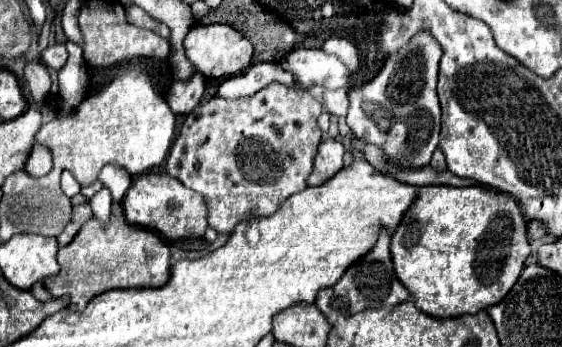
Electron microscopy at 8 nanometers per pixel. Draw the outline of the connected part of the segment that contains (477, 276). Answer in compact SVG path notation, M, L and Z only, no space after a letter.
M426 185L416 189L416 199L402 215L402 221L396 227L390 243L396 275L410 291L416 307L434 317L454 317L478 313L498 303L514 287L524 261L530 255L526 221L516 199L488 185Z

